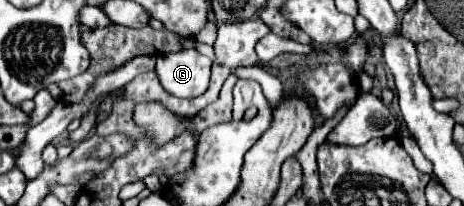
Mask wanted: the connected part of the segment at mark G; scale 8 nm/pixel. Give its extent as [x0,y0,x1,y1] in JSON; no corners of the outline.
[156,49,212,99]

